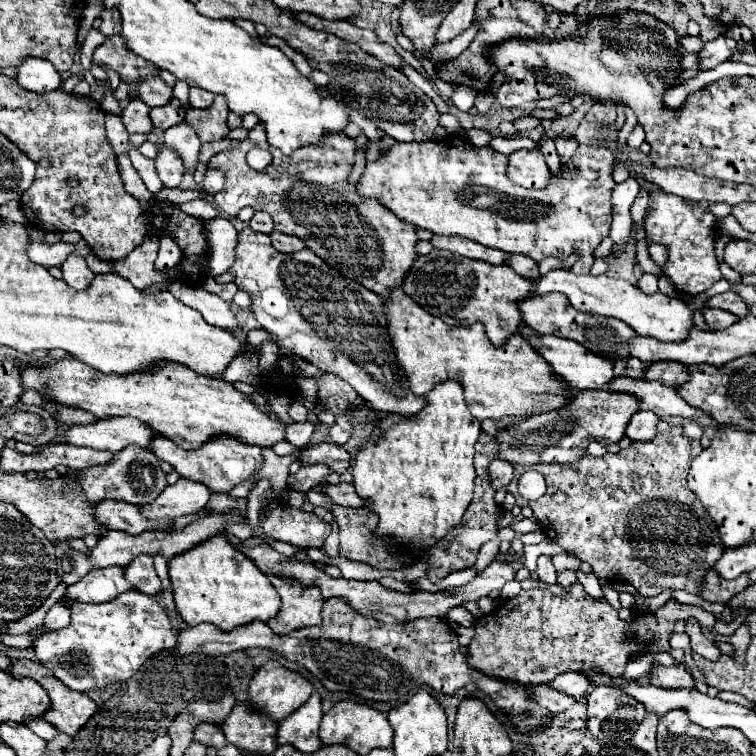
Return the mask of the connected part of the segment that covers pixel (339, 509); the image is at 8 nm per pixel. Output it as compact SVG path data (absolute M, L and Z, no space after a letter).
M322 486L312 488L312 490L308 492L308 498L310 498L310 502L312 502L314 506L328 508L328 510L334 514L334 518L336 518L336 522L338 522L338 532L340 532L340 556L344 556L344 558L348 558L348 560L356 560L356 562L366 562L366 564L370 564L372 568L380 568L380 570L384 570L384 568L386 568L386 570L400 568L398 558L394 558L394 556L388 552L384 540L376 540L376 542L372 544L374 528L376 528L376 516L374 516L374 512L370 512L366 506L364 506L364 508L344 508L344 506L334 504L334 502L330 502L330 498L322 496Z

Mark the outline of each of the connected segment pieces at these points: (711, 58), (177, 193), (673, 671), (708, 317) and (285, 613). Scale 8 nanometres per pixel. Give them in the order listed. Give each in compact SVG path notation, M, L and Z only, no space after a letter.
M718 36L710 42L706 42L700 50L698 50L698 60L700 60L700 70L712 70L718 64L728 60L728 56L736 52L736 40L728 38L728 36Z
M162 188L158 194L156 194L156 200L166 200L166 202L172 202L172 204L182 204L182 202L188 202L188 200L194 200L194 198L204 198L204 192L202 190L168 190L168 188Z
M654 660L652 666L654 666L652 682L656 682L656 686L660 686L660 688L694 688L692 676L680 664L662 666L658 660Z
M702 308L702 314L704 314L704 320L710 328L714 330L722 330L722 328L728 328L730 324L734 324L734 320L738 320L734 314L726 312L726 310L714 310L714 308Z
M270 576L270 582L282 600L278 616L268 624L276 636L322 622L320 612L324 600L316 588L298 588L294 580L278 580L278 576Z

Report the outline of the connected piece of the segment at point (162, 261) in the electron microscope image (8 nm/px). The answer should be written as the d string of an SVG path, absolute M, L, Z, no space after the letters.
M168 236L160 238L160 250L158 252L160 254L158 254L156 262L154 262L154 268L158 268L158 272L168 272L182 258L182 252L180 252L178 244L174 244Z

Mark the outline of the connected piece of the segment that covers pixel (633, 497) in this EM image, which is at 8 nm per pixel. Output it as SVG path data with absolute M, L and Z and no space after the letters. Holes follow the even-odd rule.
M672 426L670 430L656 434L654 440L648 440L648 442L632 442L630 448L620 450L620 452L616 452L616 454L608 452L608 454L604 454L604 456L600 456L600 458L586 454L582 460L578 460L578 462L574 462L574 464L514 466L514 479L508 484L506 489L514 495L516 504L523 507L523 503L526 503L534 510L534 516L538 518L540 530L542 530L546 536L550 536L558 546L562 546L562 550L566 550L566 552L570 550L570 552L576 554L582 562L588 562L588 564L592 566L596 578L606 578L606 580L614 580L614 582L628 582L628 584L632 584L632 586L638 590L640 596L658 596L658 594L664 592L664 590L686 590L686 592L690 592L690 594L696 594L698 588L700 588L700 584L702 584L702 580L704 580L704 574L712 568L712 556L720 556L720 554L724 552L724 546L722 546L722 544L716 544L716 542L722 542L722 540L720 540L720 536L718 536L718 530L716 530L714 520L706 514L704 506L700 504L700 500L696 498L696 494L690 492L690 488L688 488L688 484L686 484L686 476L688 476L690 462L692 462L700 452L702 452L700 440L690 440L690 438L684 436L682 426ZM526 470L536 470L536 472L540 472L540 474L546 478L548 490L546 490L546 494L544 494L540 500L526 501L519 494L518 489L515 489L518 478L520 478L522 472L526 472ZM554 492L564 492L564 494L566 494L566 500L564 500L562 504L552 502L552 494L554 494Z

